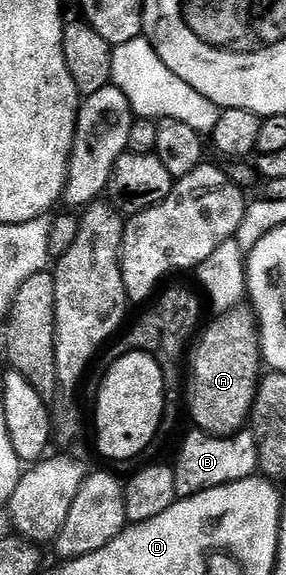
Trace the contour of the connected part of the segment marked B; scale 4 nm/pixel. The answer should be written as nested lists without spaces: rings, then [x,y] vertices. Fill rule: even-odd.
[[[192,431],[181,441],[177,461],[172,462],[175,491],[178,498],[194,497],[203,491],[239,483],[258,472],[256,436],[252,431],[242,431],[232,437],[211,437],[207,433]]]

